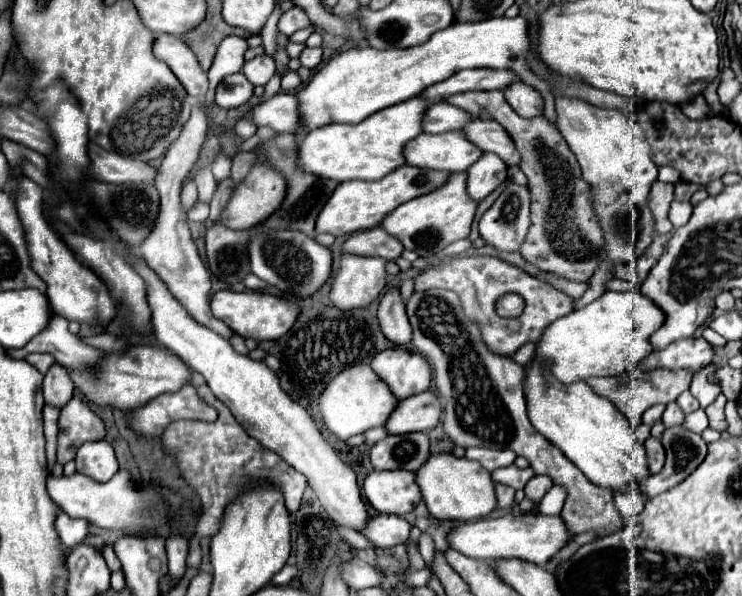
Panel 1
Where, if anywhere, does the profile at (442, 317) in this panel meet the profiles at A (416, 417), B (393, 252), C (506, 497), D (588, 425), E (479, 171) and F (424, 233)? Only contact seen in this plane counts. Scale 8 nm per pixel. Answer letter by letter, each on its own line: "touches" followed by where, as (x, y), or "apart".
A: touches (440, 403)
B: apart
C: apart
D: touches (553, 443)
E: apart
F: apart

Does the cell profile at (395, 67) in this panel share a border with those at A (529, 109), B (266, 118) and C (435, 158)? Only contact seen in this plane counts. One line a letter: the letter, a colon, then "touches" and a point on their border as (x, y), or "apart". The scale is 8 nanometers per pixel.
A: touches (536, 90)
B: touches (297, 113)
C: apart

